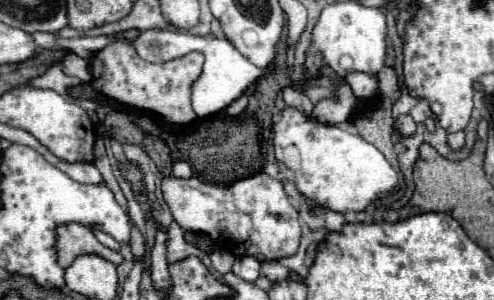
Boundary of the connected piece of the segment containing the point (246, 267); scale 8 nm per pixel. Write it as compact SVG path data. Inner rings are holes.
M238 257L234 267L232 267L232 273L244 281L250 281L254 283L258 277L260 277L260 261L254 259L254 257Z

